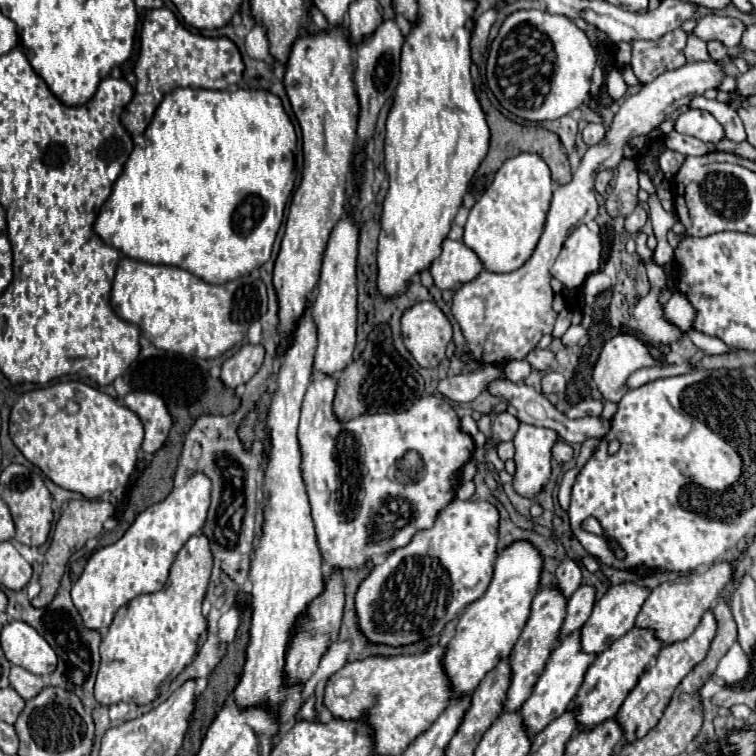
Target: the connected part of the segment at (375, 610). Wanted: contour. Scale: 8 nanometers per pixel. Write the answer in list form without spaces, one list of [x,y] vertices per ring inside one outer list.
[[[455,498],[447,508],[439,512],[433,528],[417,532],[405,548],[387,554],[385,562],[375,566],[359,586],[355,606],[359,614],[359,628],[365,632],[365,636],[373,642],[385,642],[391,646],[411,644],[421,638],[437,636],[443,626],[457,614],[461,614],[461,610],[469,602],[485,594],[493,576],[493,564],[497,556],[497,528],[499,512],[493,504],[473,500],[463,502]]]

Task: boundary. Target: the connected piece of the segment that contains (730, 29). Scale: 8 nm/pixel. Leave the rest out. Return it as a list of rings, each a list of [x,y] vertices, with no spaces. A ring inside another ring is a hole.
[[[707,14],[699,20],[695,28],[695,36],[701,40],[719,40],[727,48],[737,48],[741,44],[741,36],[745,32],[745,24],[739,18],[729,18],[729,16],[719,16],[719,14]]]

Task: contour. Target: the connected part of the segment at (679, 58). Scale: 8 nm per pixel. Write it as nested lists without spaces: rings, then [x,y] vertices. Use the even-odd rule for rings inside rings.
[[[675,28],[657,40],[631,40],[631,68],[641,84],[653,82],[659,74],[683,66],[687,60],[683,48],[687,34],[683,28]]]

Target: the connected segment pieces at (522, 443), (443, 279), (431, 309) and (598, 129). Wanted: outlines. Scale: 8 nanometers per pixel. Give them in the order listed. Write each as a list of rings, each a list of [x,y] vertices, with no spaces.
[[[519,424],[513,438],[515,444],[515,490],[527,498],[535,498],[551,474],[551,448],[559,440],[551,428]]]
[[[447,238],[443,242],[441,256],[431,264],[429,272],[433,274],[437,288],[455,292],[457,288],[461,288],[461,284],[475,280],[483,272],[483,264],[479,256],[463,242]]]
[[[419,302],[413,308],[409,308],[401,318],[401,330],[403,330],[405,348],[423,368],[437,368],[439,362],[445,358],[447,344],[453,340],[451,322],[435,302]]]
[[[587,124],[587,128],[583,130],[583,142],[587,146],[593,146],[597,142],[601,142],[605,136],[605,128],[603,124]]]

